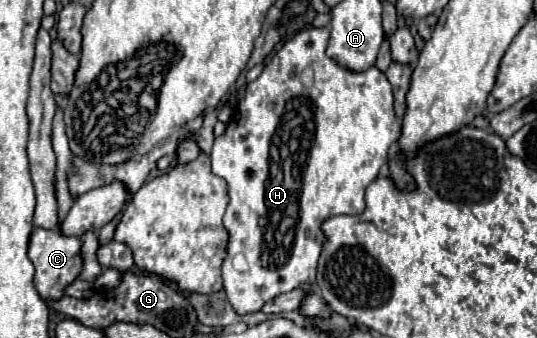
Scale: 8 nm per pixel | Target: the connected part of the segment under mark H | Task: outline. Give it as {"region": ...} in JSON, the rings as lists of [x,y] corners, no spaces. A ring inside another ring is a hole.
{"region":[[[322,27],[322,29],[304,29],[304,31],[296,33],[290,41],[286,41],[282,45],[282,49],[276,51],[276,55],[270,59],[270,63],[266,63],[266,67],[258,75],[258,79],[254,79],[246,87],[246,93],[240,99],[224,135],[214,139],[214,147],[212,147],[212,153],[210,153],[212,173],[226,179],[228,195],[230,195],[230,203],[228,203],[228,209],[226,209],[226,215],[224,215],[224,227],[230,233],[230,241],[228,241],[228,257],[222,265],[222,279],[224,279],[226,297],[228,297],[230,305],[236,309],[236,313],[240,313],[240,315],[260,311],[268,301],[272,301],[272,297],[288,293],[288,291],[300,287],[302,283],[314,283],[318,257],[320,257],[320,251],[322,251],[324,241],[326,241],[320,225],[334,215],[342,215],[342,213],[358,215],[358,213],[364,211],[364,207],[366,207],[364,205],[364,191],[380,175],[380,169],[388,163],[390,147],[400,137],[400,121],[394,117],[392,85],[388,83],[386,75],[380,73],[376,67],[370,67],[362,73],[354,73],[354,71],[340,67],[336,61],[326,57],[329,37],[328,28]]]}

